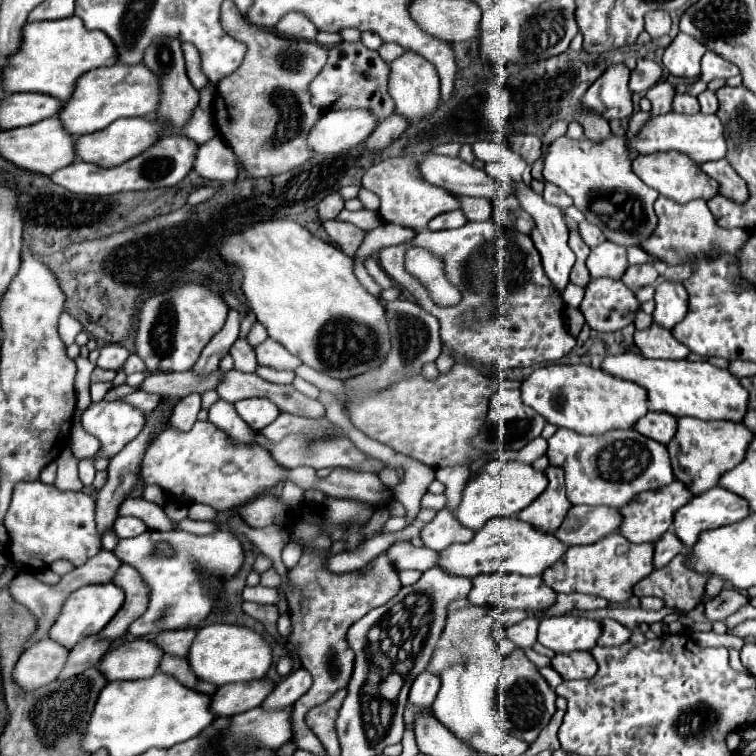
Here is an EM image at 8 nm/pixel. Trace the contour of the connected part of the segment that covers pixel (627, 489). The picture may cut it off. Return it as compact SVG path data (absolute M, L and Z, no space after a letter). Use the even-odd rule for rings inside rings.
M558 429L548 439L550 465L560 465L566 479L566 495L572 505L622 507L638 493L658 489L674 481L666 447L634 429L614 429L602 435L580 435Z

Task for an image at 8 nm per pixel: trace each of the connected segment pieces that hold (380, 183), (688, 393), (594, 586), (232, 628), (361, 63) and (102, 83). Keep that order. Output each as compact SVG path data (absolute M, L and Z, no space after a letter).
M394 157L394 159L386 159L386 161L370 167L366 171L366 175L362 177L362 187L380 197L378 213L386 223L412 227L416 231L426 227L432 217L446 213L446 211L460 209L460 199L454 197L450 191L428 183L422 177L416 159L412 159L412 157Z
M620 353L614 357L606 357L602 361L602 369L638 383L648 391L648 409L664 411L674 417L696 417L702 421L732 421L744 423L748 413L748 391L740 385L740 379L734 377L728 369L718 369L708 361L662 361L662 359L646 359L632 353Z
M610 533L602 541L594 545L580 545L580 547L570 547L560 561L550 565L542 573L542 581L546 587L550 587L556 593L590 593L590 595L600 595L610 603L622 603L632 597L634 585L650 575L654 571L652 567L652 553L654 545L652 543L640 543L634 545L626 541L618 533Z
M214 623L196 631L186 659L198 679L222 687L228 683L248 683L254 679L262 679L272 665L272 651L262 635L248 627Z
M340 41L330 49L322 73L312 81L310 95L314 105L318 105L324 111L366 107L374 109L374 113L378 113L378 119L386 119L388 113L394 113L394 101L390 101L386 83L388 83L388 63L380 59L378 51L366 49L360 41L358 43Z
M118 65L100 67L84 73L76 85L72 97L58 111L58 119L70 135L86 135L108 127L120 117L146 117L158 109L158 77L146 69L146 65Z

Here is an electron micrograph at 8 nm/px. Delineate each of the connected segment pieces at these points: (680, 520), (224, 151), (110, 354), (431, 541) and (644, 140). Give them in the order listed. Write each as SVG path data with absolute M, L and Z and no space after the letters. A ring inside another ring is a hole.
M716 485L714 489L702 493L702 495L696 495L692 497L684 507L680 507L676 513L674 513L674 521L672 521L672 527L674 527L674 533L678 535L678 539L688 547L692 549L698 539L700 539L700 533L704 531L710 531L710 529L718 529L722 525L730 525L734 521L740 521L742 517L746 517L750 513L748 509L748 501L744 501L742 497L726 491L724 487Z
M214 137L208 143L200 145L194 169L200 177L210 181L234 181L236 179L236 163L232 149L220 139Z
M108 343L108 345L100 347L100 357L98 357L96 365L102 369L114 369L116 371L124 365L128 355L130 355L130 351L124 349L120 343Z
M442 509L436 513L436 517L422 527L422 543L434 551L442 551L448 545L454 543L466 543L474 537L474 531L466 529L464 525L458 525L458 519L452 515L452 511Z
M666 113L652 117L644 129L634 137L632 141L626 143L628 149L634 149L636 153L656 153L656 151L680 151L686 153L692 161L696 163L706 163L706 161L718 161L724 159L728 153L726 137L724 137L724 127L716 115L682 115L682 113Z

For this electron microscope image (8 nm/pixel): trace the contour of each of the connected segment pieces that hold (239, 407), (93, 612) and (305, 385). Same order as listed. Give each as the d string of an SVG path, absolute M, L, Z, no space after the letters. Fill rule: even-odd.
M242 399L236 401L234 405L238 415L256 431L264 429L280 415L278 407L270 399Z
M110 583L110 585L90 585L90 587L76 589L64 601L62 611L60 611L58 619L54 621L54 625L50 627L48 635L50 635L52 641L60 643L62 647L72 649L80 639L84 639L88 635L94 635L94 633L100 633L110 623L110 619L118 613L122 603L124 603L124 593L114 583Z
M296 377L294 379L294 383L292 383L300 393L306 393L308 397L314 397L314 399L318 399L318 395L320 395L320 391L312 385L312 383L308 383L308 381L304 381L304 379L300 379L300 377Z

